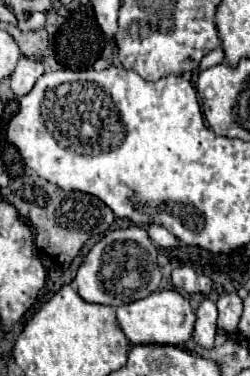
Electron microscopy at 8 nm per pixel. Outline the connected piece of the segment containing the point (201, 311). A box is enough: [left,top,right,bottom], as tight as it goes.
[193,296,217,350]

